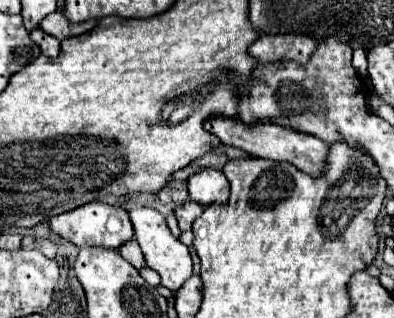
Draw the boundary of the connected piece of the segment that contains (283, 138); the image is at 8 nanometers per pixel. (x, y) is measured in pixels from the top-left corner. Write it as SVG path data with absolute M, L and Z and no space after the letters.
M210 117L210 121L204 123L204 129L208 129L208 133L216 135L226 145L240 147L254 157L288 161L312 177L318 177L324 169L328 145L308 133L296 133L294 129L280 129L280 125L252 125L252 129L248 129L248 125L240 125L240 121L234 117Z

